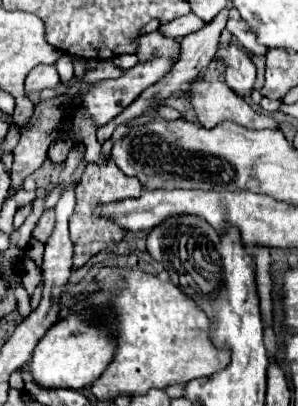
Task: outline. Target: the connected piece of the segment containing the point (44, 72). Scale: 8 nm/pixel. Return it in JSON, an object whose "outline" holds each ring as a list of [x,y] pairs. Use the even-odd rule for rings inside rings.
{"outline":[[[40,64],[38,68],[34,68],[28,78],[26,78],[26,94],[32,94],[32,92],[42,92],[44,88],[54,88],[60,84],[60,76],[56,72],[56,66],[46,66],[46,64]]]}

